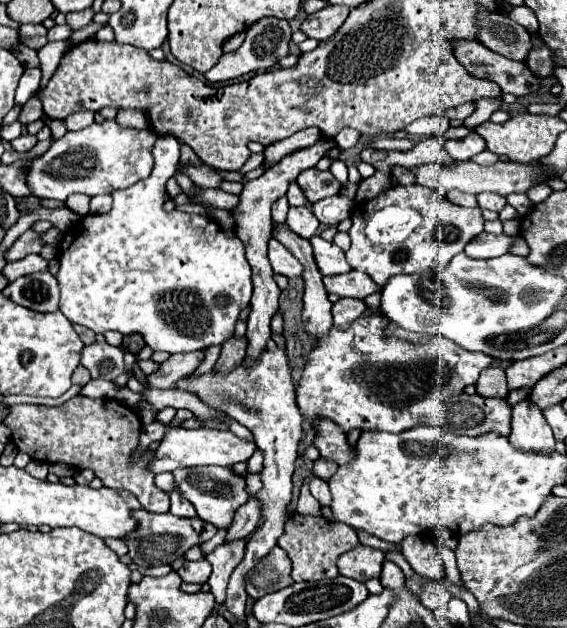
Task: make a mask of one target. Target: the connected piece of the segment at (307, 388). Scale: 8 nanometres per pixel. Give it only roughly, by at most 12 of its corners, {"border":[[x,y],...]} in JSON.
{"border":[[365,310],[315,344],[299,410],[397,434],[503,362],[383,338]]}

